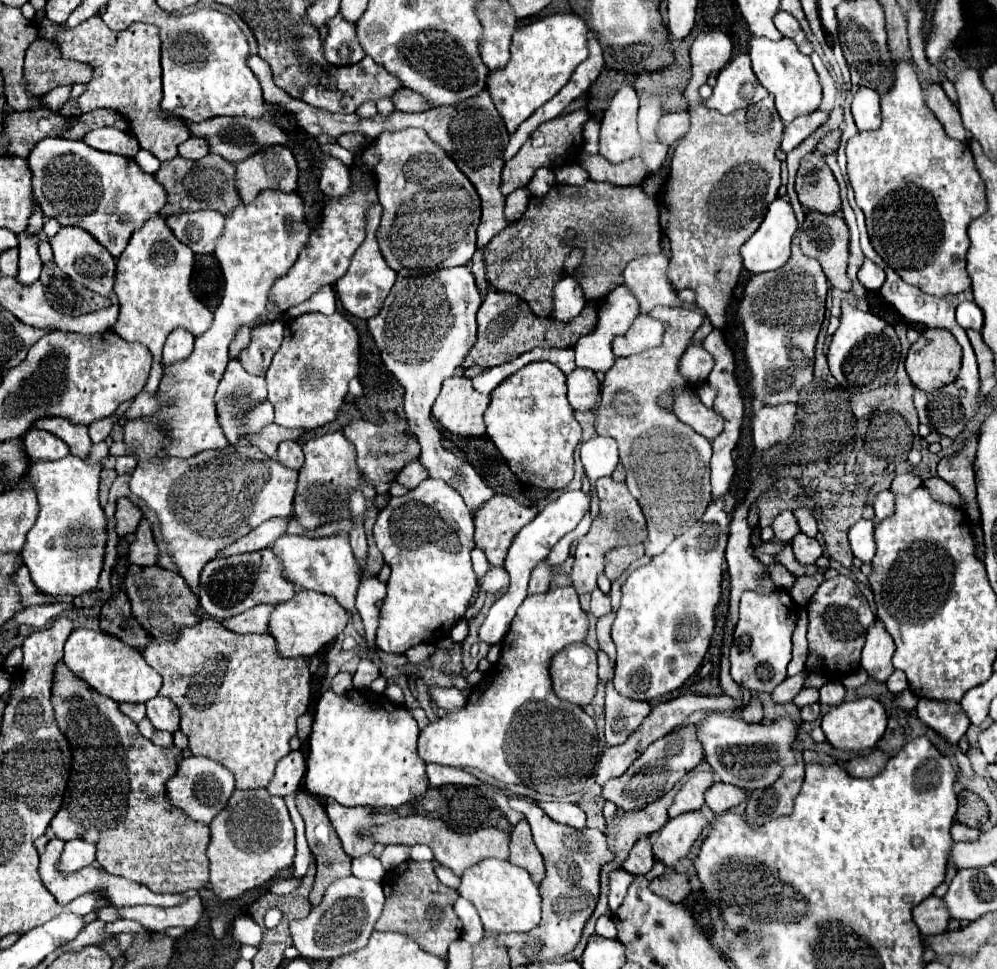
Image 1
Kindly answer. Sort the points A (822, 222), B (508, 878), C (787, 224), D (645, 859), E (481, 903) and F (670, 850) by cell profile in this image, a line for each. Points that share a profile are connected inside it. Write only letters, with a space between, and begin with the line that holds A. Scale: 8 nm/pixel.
A
B E
C
D
F

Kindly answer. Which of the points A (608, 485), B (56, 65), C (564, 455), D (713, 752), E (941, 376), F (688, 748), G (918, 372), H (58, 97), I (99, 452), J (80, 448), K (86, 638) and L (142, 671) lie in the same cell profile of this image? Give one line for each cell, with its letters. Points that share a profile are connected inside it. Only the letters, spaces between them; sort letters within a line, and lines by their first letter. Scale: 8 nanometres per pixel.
A
B
C
D
E G
F
H
I
J
K L

